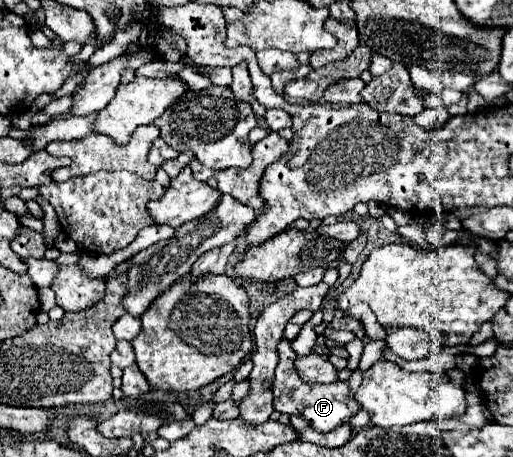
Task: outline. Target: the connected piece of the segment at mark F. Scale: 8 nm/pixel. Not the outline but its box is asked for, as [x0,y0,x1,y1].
[273,339,359,433]

